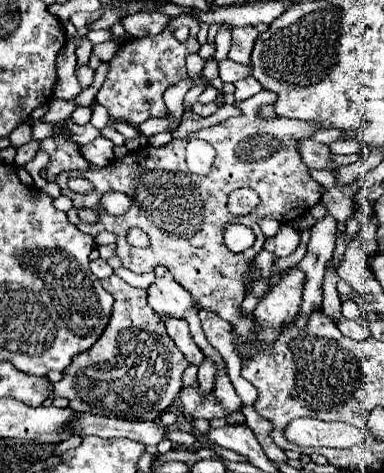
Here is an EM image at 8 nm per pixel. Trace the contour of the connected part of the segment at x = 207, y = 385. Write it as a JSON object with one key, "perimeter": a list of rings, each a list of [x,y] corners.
{"perimeter":[[[205,357],[203,365],[199,365],[197,379],[199,379],[202,395],[207,397],[213,390],[215,381],[215,363],[209,361],[209,357]]]}

